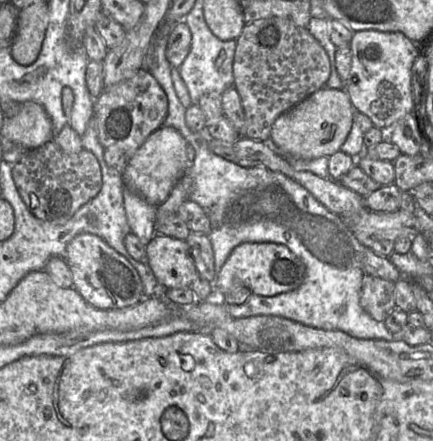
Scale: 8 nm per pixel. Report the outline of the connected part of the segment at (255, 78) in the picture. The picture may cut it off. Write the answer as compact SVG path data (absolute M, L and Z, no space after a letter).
M276 16L245 24L236 39L233 62L234 87L240 95L245 116L244 136L253 140L269 141L276 119L324 87L330 73L329 57L307 27L299 27L287 18Z

